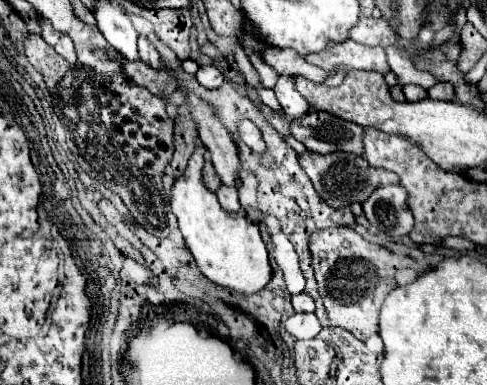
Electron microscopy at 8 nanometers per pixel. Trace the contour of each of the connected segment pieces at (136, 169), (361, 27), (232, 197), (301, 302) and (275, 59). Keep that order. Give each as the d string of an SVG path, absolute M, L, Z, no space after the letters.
M28 34L24 38L24 54L28 62L44 76L46 88L54 102L54 112L60 118L60 122L66 128L66 144L76 160L76 164L96 182L100 182L104 188L116 192L124 204L128 206L134 220L148 230L154 236L164 236L176 232L176 218L170 210L170 202L162 190L162 176L166 166L172 160L174 154L174 122L166 114L164 102L150 94L146 88L130 82L124 78L124 74L116 72L110 76L100 76L92 68L82 66L80 62L70 64L62 56L54 52L52 46L48 46L42 36Z
M374 16L360 18L358 24L350 28L350 38L366 46L382 46L382 48L398 46L396 30L388 24L386 18L374 18Z
M222 185L218 188L216 196L218 196L220 206L222 206L226 212L238 212L238 210L240 210L238 190L236 187Z
M306 292L292 296L292 306L298 314L312 314L314 312L314 300Z
M268 46L262 52L262 60L280 75L302 76L302 78L308 78L312 82L320 82L326 76L326 70L320 70L320 68L304 62L304 58L298 56L290 48L282 50L282 48Z

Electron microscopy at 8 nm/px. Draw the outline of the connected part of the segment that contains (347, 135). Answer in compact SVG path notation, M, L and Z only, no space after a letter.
M312 110L304 118L290 122L292 136L302 142L308 150L328 154L328 152L352 152L362 154L362 126L332 116L328 112Z

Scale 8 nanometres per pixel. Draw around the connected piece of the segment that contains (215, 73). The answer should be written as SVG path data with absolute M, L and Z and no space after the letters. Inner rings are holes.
M214 64L200 66L200 70L196 72L196 80L198 80L204 88L220 88L220 86L224 84L224 76L222 76L222 72L220 72Z

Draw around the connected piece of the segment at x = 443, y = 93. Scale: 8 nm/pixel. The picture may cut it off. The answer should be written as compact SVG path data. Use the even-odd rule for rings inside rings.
M442 82L442 84L436 84L428 90L428 94L436 100L444 100L444 102L452 102L454 100L454 90L452 90L452 82Z

